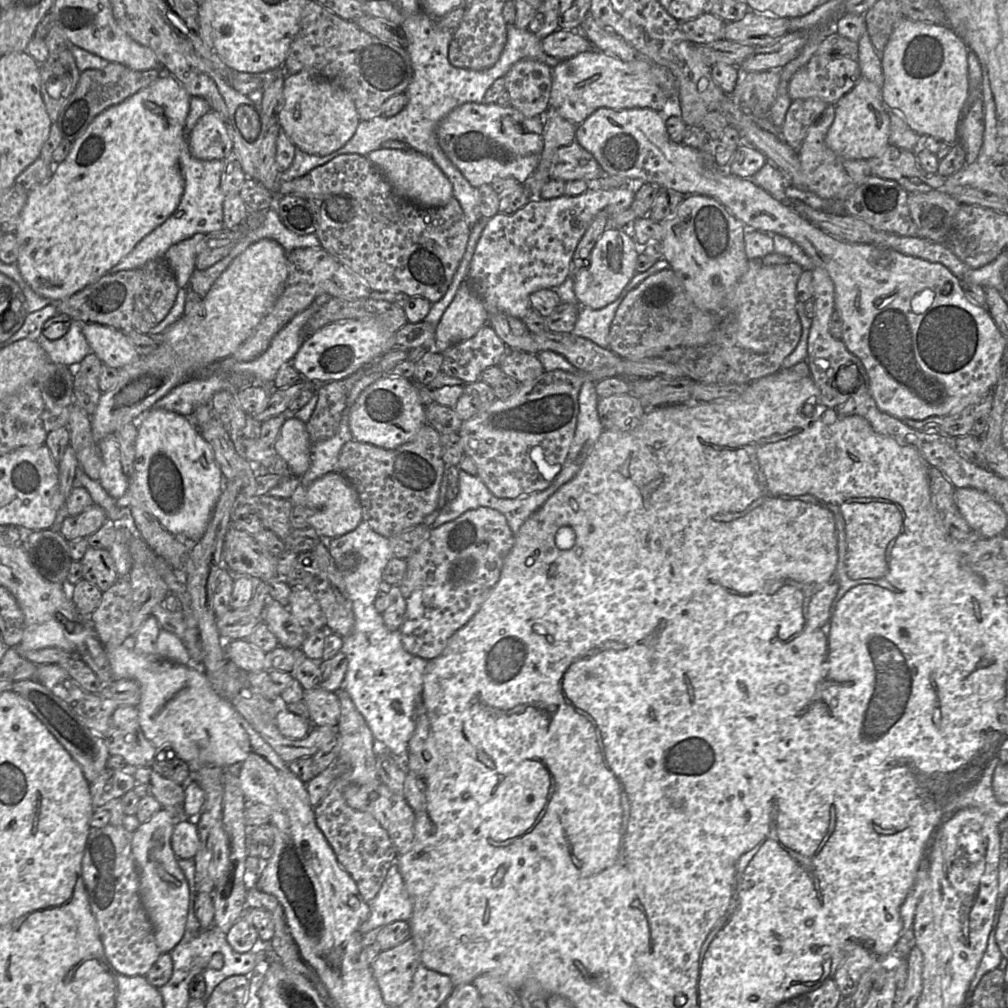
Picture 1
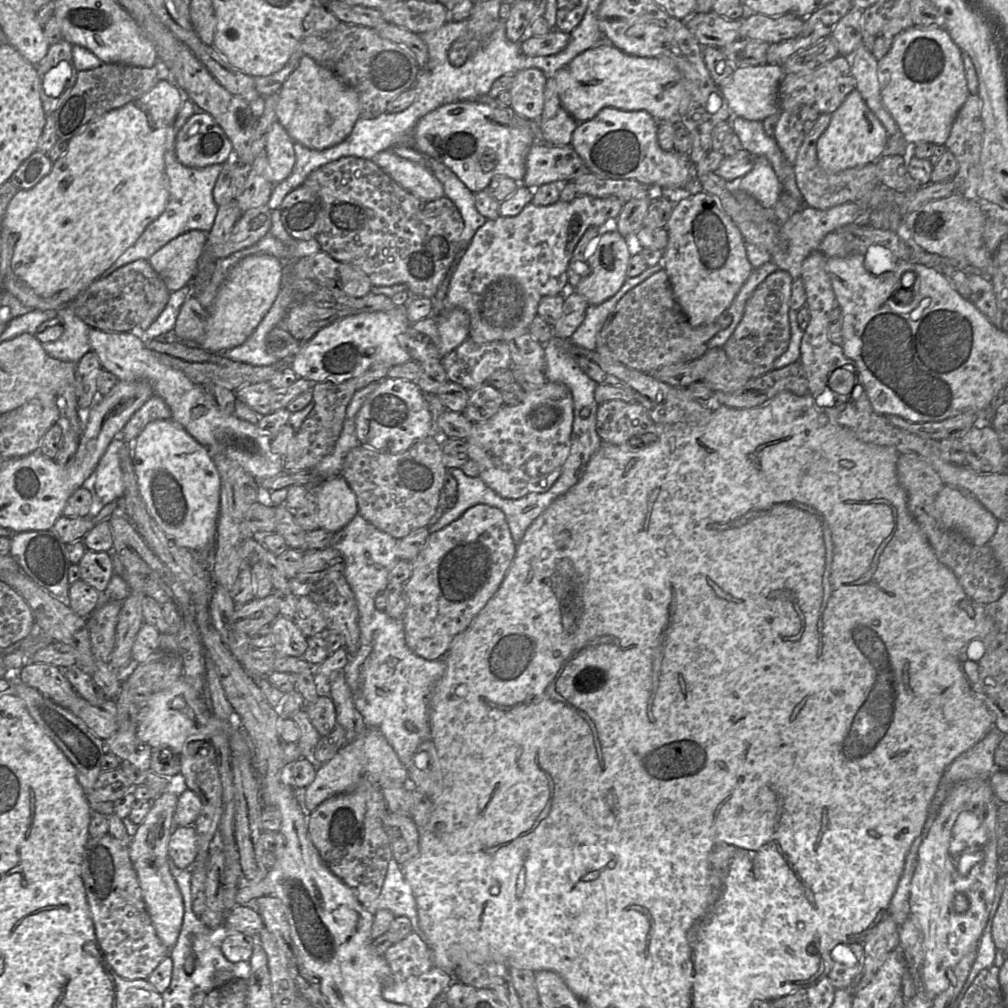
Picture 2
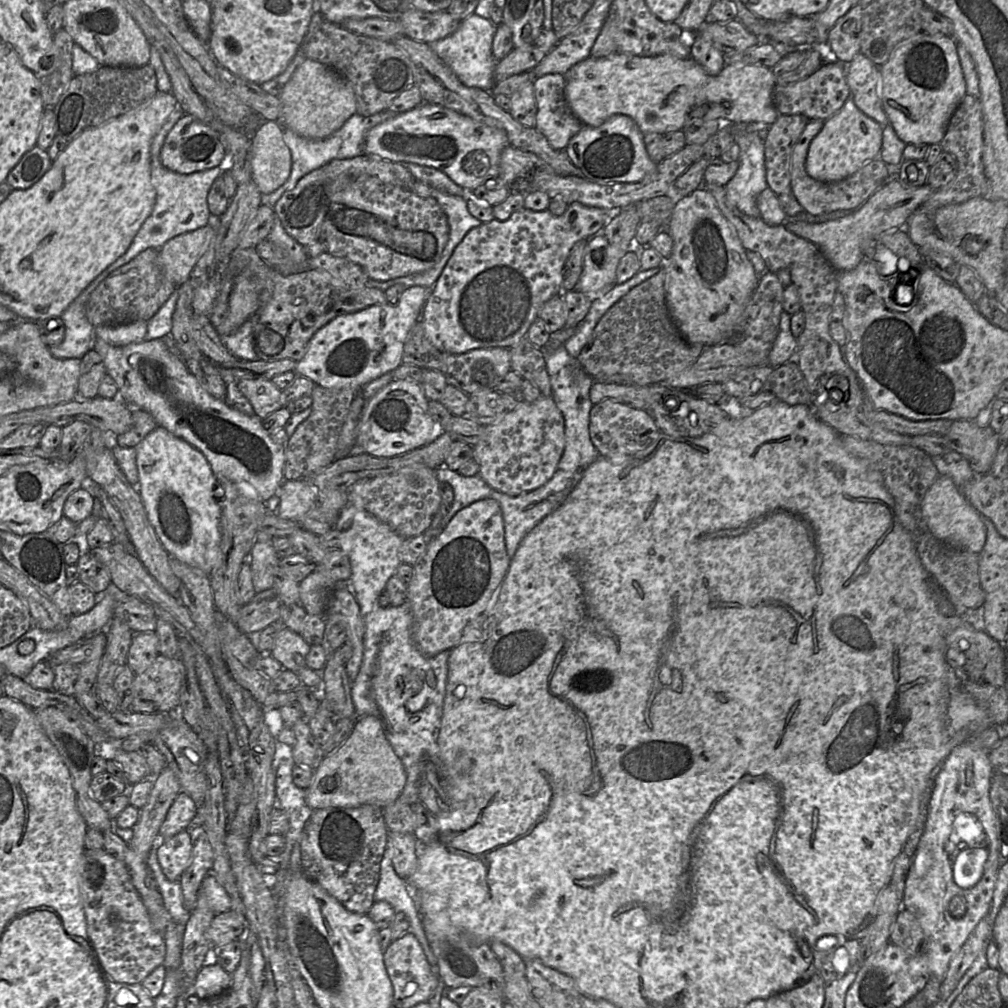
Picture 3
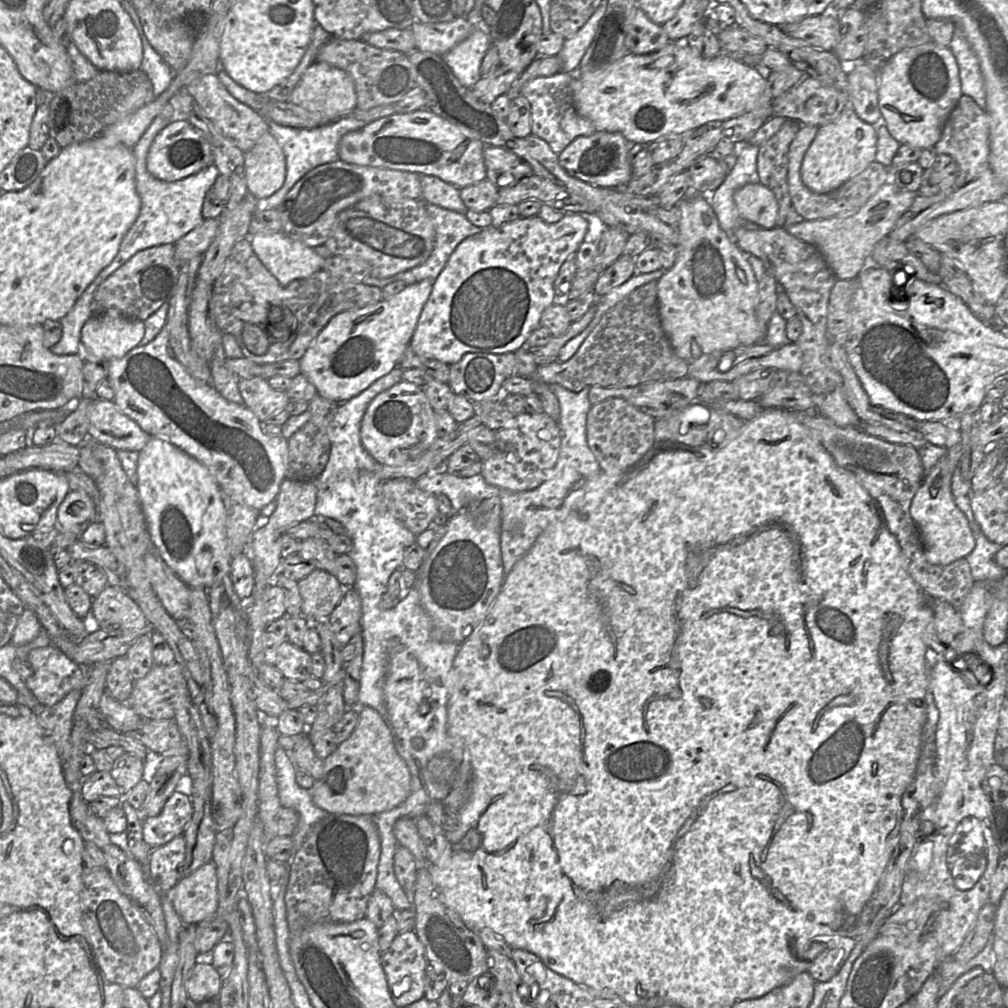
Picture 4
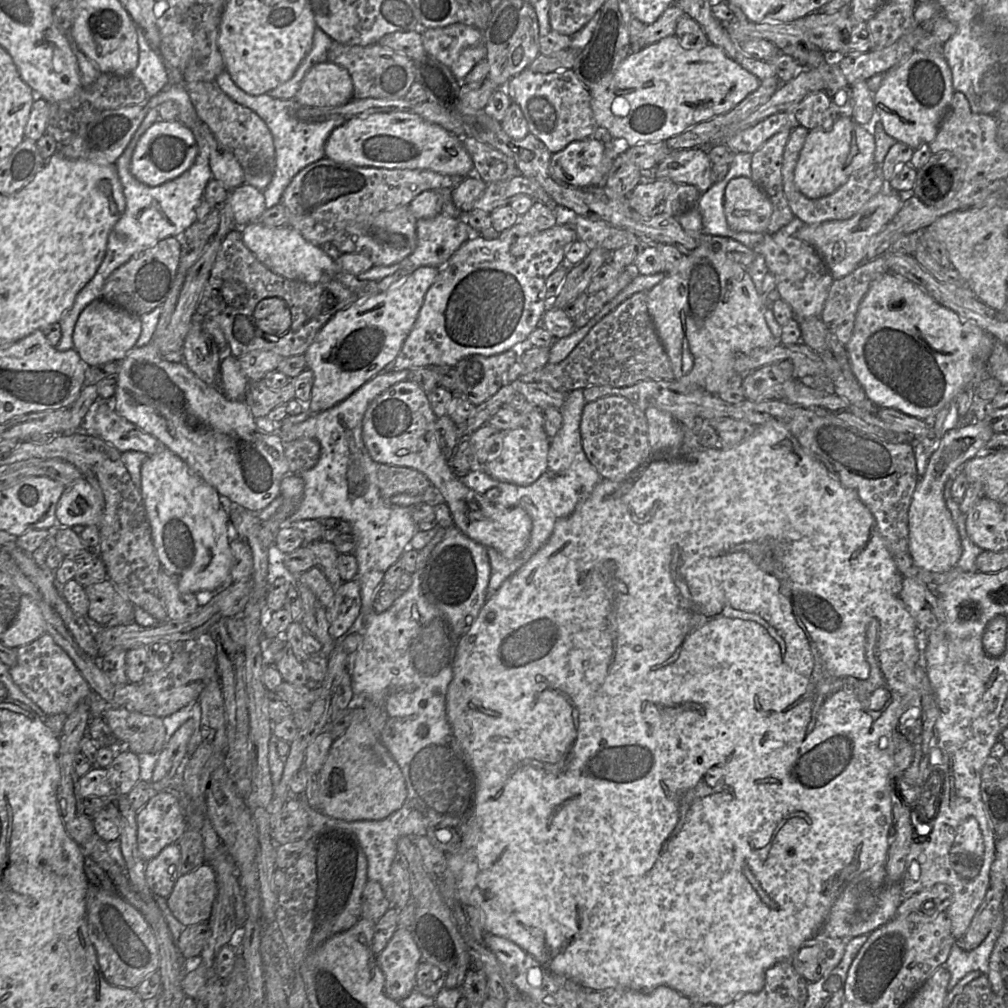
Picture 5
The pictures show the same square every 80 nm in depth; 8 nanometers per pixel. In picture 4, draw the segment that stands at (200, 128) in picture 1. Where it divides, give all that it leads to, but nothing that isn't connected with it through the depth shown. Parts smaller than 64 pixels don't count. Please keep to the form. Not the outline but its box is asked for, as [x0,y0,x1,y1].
[146,120,212,182]

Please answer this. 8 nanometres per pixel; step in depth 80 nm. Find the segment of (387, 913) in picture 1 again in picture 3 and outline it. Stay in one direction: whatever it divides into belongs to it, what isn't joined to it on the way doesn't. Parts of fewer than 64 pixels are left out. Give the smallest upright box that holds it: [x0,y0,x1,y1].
[374,847,436,967]

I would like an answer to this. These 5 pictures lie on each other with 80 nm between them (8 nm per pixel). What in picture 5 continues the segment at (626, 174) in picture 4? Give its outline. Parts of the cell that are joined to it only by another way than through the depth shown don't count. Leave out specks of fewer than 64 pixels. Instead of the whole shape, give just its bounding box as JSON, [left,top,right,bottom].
[551,137,609,187]

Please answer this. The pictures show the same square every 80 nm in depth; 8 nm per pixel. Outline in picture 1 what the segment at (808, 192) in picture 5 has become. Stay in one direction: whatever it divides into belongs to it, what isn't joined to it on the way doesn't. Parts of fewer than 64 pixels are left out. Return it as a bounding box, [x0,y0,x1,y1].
[825,76,890,160]

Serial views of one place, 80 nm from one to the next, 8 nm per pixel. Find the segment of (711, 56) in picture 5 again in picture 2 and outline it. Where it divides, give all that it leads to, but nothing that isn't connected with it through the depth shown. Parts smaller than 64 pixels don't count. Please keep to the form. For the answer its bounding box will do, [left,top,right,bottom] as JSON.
[553,42,784,125]

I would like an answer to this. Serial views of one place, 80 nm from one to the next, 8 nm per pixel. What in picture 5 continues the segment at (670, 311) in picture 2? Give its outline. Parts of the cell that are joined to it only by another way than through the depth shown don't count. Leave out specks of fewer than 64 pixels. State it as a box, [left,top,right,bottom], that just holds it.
[504,291,674,392]

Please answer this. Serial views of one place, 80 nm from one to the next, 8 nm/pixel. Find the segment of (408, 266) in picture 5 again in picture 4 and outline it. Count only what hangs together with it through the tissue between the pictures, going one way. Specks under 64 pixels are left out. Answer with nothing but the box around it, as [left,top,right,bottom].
[362,204,483,289]

